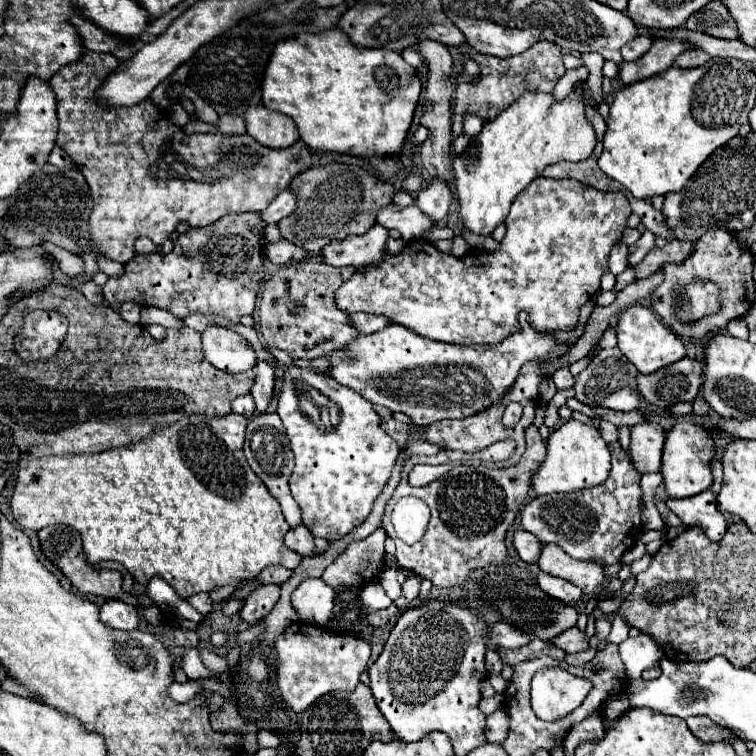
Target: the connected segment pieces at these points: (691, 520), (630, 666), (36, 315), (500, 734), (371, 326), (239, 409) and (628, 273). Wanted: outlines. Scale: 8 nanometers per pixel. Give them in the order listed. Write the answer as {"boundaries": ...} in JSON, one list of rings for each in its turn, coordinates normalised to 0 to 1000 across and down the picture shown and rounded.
{"boundaries":[[[[939,648],[921,653],[915,659],[884,661],[884,672],[907,693],[926,696],[939,714],[955,714],[960,706],[960,688],[944,664]]],[[[851,836],[840,844],[828,844],[817,854],[817,860],[820,860],[820,873],[825,876],[828,884],[828,899],[825,899],[828,907],[844,899],[854,884],[868,881],[870,873],[876,870],[873,852],[869,852],[862,841]]],[[[45,410],[34,418],[19,460],[24,463],[24,471],[37,479],[69,474],[81,459],[89,435],[90,425],[78,413]]],[[[661,937],[653,944],[643,950],[643,966],[640,966],[643,981],[667,981],[672,974],[672,944]]],[[[468,413],[463,418],[466,418],[466,426],[471,429],[471,434],[476,434],[479,442],[492,442],[492,439],[505,437],[505,434],[519,429],[516,421],[500,418],[500,415],[487,415],[487,413]]],[[[323,521],[323,524],[315,524],[307,529],[307,545],[312,548],[320,548],[320,550],[333,550],[336,548],[336,529],[331,521]]],[[[831,352],[817,368],[815,368],[815,384],[823,384],[825,378],[831,378],[833,373],[839,373],[841,370],[841,360],[839,360],[839,352]]]]}

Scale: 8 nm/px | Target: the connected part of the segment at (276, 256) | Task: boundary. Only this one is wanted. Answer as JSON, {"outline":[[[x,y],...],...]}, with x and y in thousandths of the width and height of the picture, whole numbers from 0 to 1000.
{"outline":[[[376,315],[368,317],[368,320],[362,320],[362,323],[354,323],[349,336],[362,349],[384,349],[386,344],[389,347],[399,347],[407,339],[407,333],[402,328],[386,323],[386,320],[376,317]]]}

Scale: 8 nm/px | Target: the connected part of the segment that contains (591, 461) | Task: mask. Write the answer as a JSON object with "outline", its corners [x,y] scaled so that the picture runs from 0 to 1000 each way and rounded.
{"outline":[[[751,556],[738,563],[722,582],[722,603],[714,619],[704,627],[701,646],[709,656],[722,656],[733,651],[759,651],[796,640],[807,624],[804,590],[796,582],[791,566],[770,561],[765,556]]]}

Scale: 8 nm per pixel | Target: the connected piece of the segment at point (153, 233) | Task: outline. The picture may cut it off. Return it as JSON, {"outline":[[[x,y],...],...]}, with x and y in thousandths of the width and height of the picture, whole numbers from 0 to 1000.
{"outline":[[[111,66],[106,79],[87,85],[69,106],[66,116],[74,122],[77,132],[77,183],[74,190],[95,209],[101,222],[111,230],[124,275],[116,288],[119,299],[119,325],[106,333],[111,344],[111,362],[93,365],[93,376],[114,376],[130,360],[130,339],[140,339],[143,344],[167,347],[175,344],[177,317],[183,312],[196,312],[209,325],[214,325],[225,310],[233,304],[238,294],[249,299],[275,299],[299,283],[320,283],[333,278],[349,278],[384,241],[402,225],[413,220],[415,201],[402,190],[402,185],[392,185],[381,196],[352,196],[341,190],[328,177],[299,180],[299,177],[243,177],[238,167],[233,167],[198,130],[177,138],[177,140],[140,140],[130,132],[127,122],[135,108],[159,87],[159,79],[148,71]]]}

